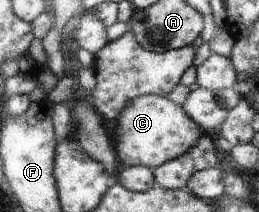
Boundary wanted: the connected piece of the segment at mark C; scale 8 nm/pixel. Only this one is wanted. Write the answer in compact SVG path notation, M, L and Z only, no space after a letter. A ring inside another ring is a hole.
M142 96L122 111L117 122L119 136L118 145L114 150L117 159L124 166L143 165L154 170L190 152L201 139L197 122L182 109L181 105L174 104L167 97Z

